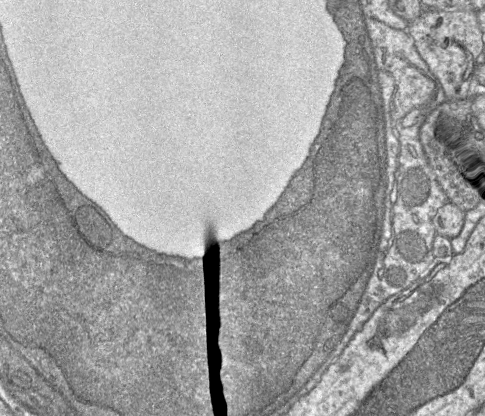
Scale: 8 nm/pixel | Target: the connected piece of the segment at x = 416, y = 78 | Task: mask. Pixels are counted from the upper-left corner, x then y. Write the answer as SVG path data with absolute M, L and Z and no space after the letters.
M366 17L366 28L374 51L384 114L389 115L400 143L394 190L389 198L392 239L388 249L375 249L370 275L358 308L346 333L330 355L333 361L383 302L427 275L438 262L433 254L433 241L437 232L432 220L438 209L448 203L419 139L420 127L428 114L446 100L439 82L420 57L406 30L391 28L369 17Z

